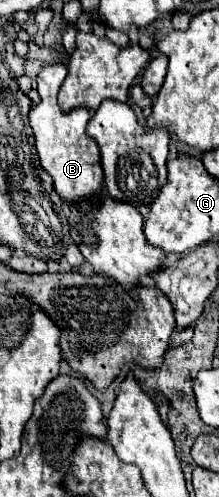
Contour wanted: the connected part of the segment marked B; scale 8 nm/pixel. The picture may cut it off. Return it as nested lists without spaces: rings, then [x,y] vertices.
[[[52,64],[44,66],[36,78],[38,82],[38,94],[42,102],[38,106],[32,106],[28,114],[28,122],[34,132],[34,146],[40,158],[40,166],[44,172],[52,176],[52,186],[60,194],[62,202],[76,204],[80,200],[90,200],[94,206],[100,204],[102,198],[102,186],[104,186],[104,172],[100,164],[100,150],[98,144],[86,136],[86,124],[90,120],[88,110],[72,110],[68,114],[62,114],[62,108],[58,106],[58,90],[66,78],[66,66],[64,64]]]

